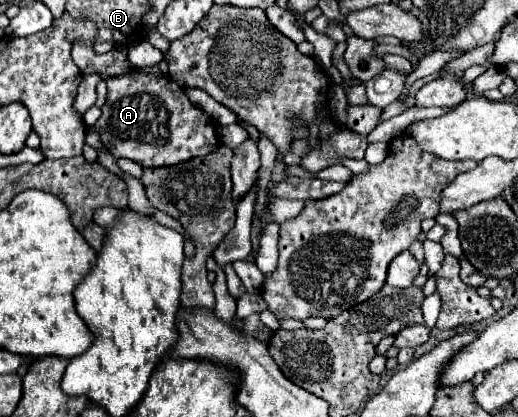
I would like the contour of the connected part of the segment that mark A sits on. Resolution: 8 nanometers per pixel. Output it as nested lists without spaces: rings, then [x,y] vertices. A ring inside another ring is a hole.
[[[130,70],[126,76],[106,82],[108,100],[94,128],[116,158],[124,156],[136,160],[140,166],[170,166],[194,156],[206,156],[220,146],[216,120],[194,106],[174,80],[166,76],[142,76]],[[162,116],[166,116],[166,120],[162,120]]]

